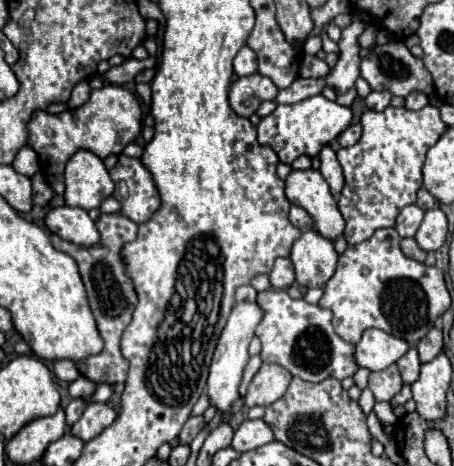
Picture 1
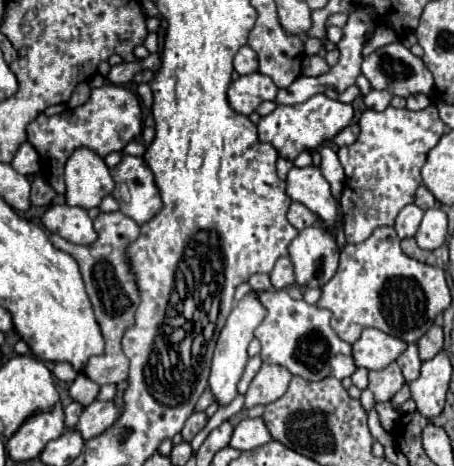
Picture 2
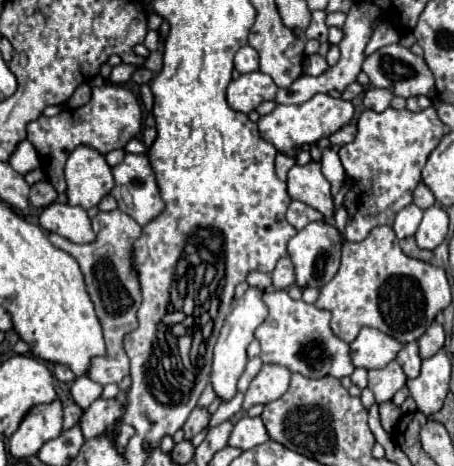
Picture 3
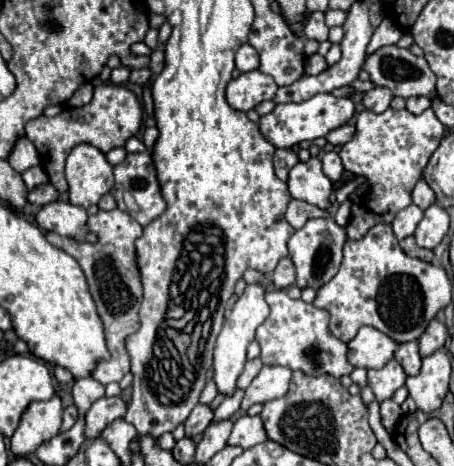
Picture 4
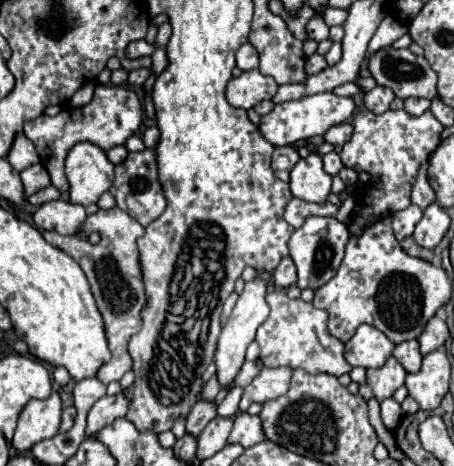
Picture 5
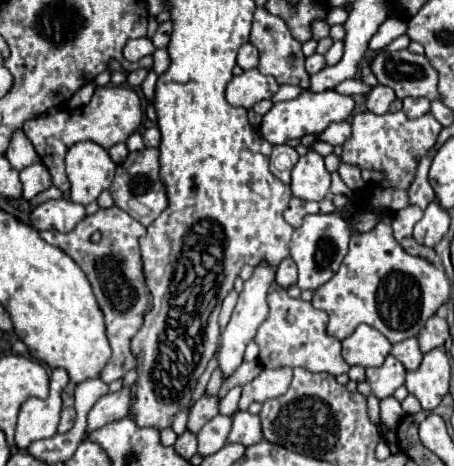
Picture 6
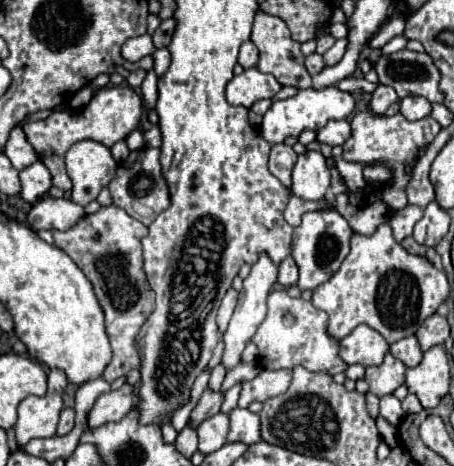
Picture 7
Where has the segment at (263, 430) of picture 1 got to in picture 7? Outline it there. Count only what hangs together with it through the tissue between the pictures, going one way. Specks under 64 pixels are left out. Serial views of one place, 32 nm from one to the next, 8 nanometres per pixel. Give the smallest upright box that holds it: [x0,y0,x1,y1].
[228,408,260,446]

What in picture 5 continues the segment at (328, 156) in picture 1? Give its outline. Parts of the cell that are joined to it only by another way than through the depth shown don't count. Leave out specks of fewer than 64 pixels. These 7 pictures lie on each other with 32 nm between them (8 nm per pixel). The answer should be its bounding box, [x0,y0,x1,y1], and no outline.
[324,152,342,174]

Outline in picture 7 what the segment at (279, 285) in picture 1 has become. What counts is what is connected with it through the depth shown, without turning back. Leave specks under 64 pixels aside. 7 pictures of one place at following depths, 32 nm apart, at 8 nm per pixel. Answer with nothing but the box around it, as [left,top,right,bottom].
[278,256,298,286]

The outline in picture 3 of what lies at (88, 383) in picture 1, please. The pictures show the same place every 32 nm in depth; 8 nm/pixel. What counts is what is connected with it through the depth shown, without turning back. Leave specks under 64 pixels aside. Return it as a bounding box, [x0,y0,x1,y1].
[70,376,102,410]

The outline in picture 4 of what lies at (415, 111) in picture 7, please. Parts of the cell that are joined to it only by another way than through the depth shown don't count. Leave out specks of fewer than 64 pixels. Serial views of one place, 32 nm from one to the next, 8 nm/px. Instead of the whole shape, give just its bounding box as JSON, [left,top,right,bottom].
[406,98,430,114]

